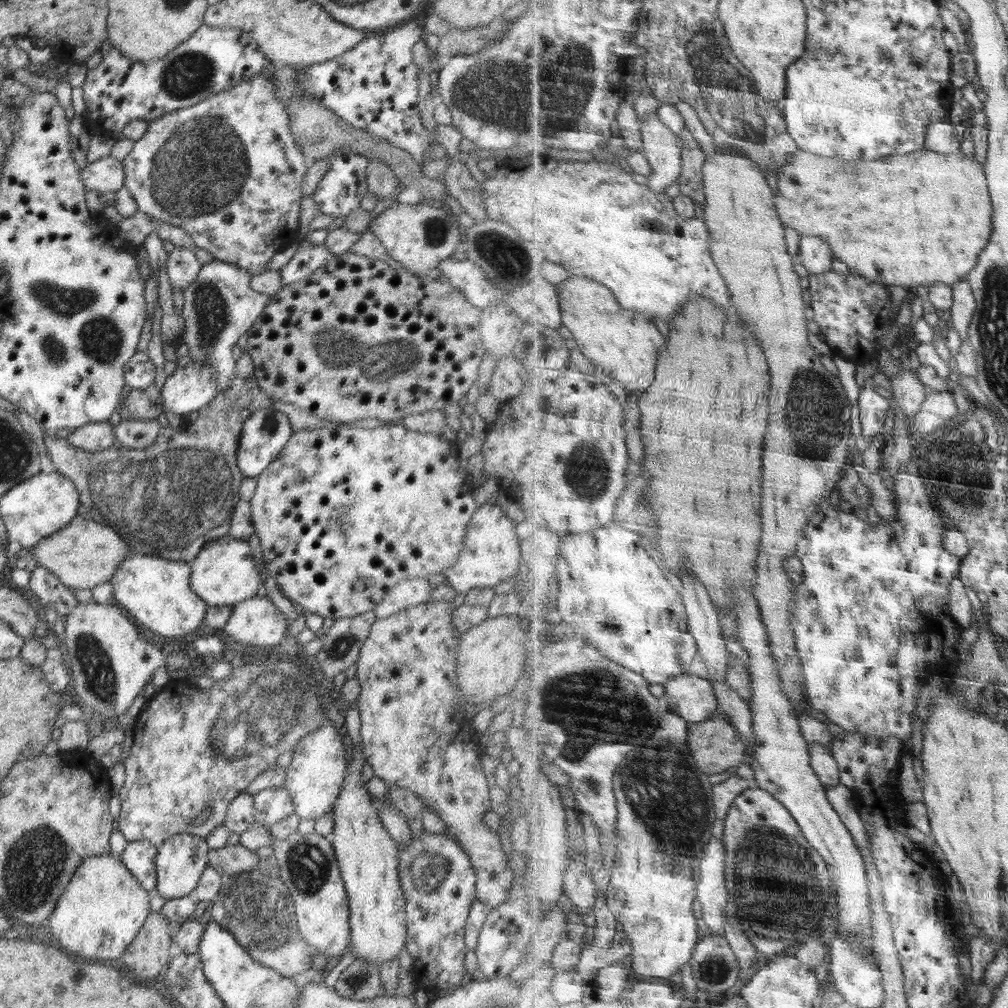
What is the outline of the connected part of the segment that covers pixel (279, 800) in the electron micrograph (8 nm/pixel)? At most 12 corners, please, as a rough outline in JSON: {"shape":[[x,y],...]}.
{"shape":[[284,787],[253,799],[257,822],[268,828],[295,813]]}

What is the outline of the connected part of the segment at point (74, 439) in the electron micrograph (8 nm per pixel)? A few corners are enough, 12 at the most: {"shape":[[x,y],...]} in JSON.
{"shape":[[108,420],[71,430],[65,440],[85,451],[113,446]]}

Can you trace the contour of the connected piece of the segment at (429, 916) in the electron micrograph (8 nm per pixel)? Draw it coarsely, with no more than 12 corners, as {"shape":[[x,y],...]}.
{"shape":[[452,836],[399,846],[417,989],[468,978],[477,876]]}

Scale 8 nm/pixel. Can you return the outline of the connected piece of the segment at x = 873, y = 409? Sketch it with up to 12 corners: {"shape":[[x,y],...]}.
{"shape":[[872,381],[860,390],[863,436],[872,440],[888,420],[890,399]]}

